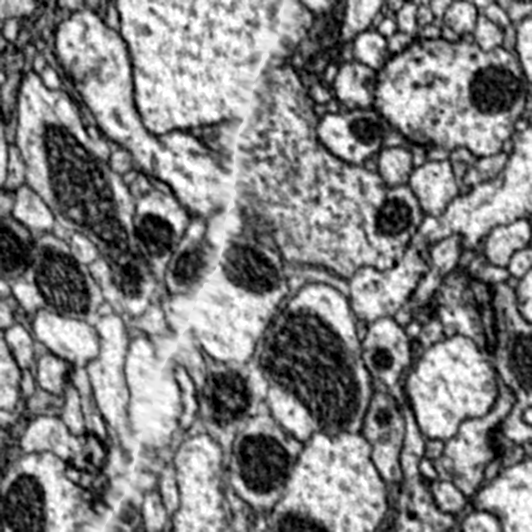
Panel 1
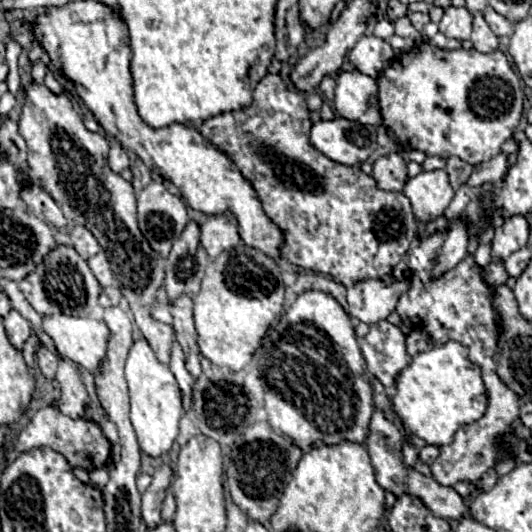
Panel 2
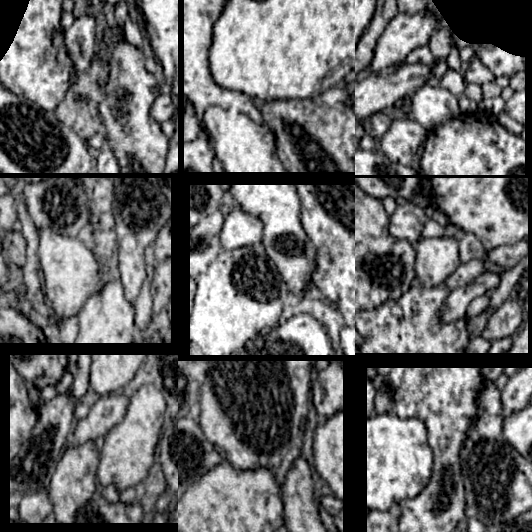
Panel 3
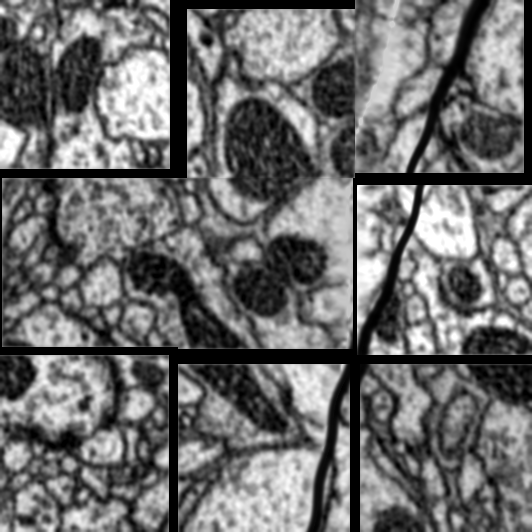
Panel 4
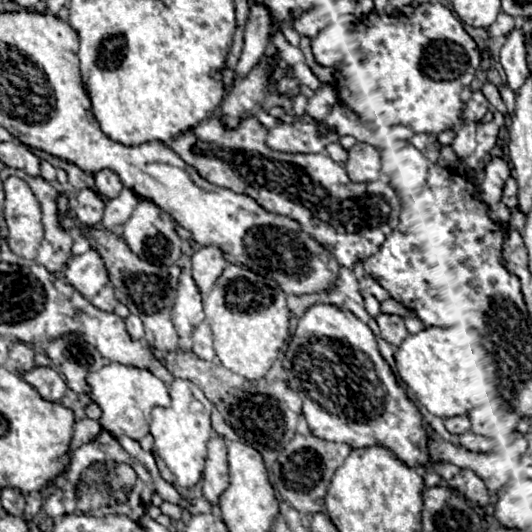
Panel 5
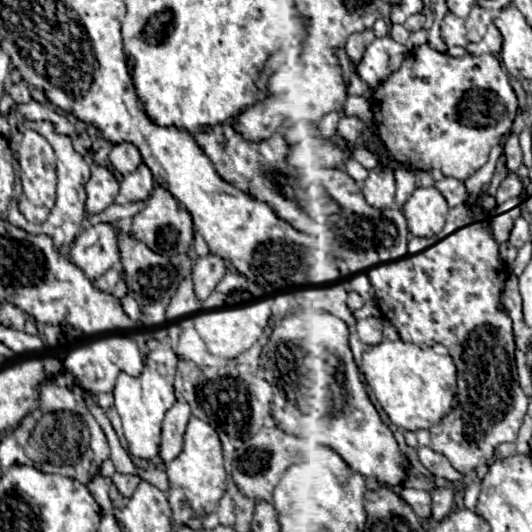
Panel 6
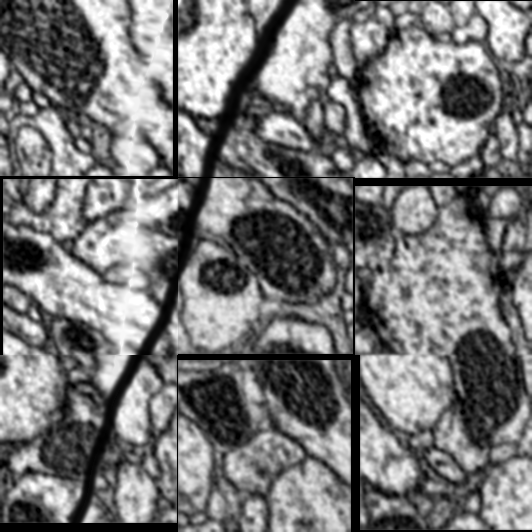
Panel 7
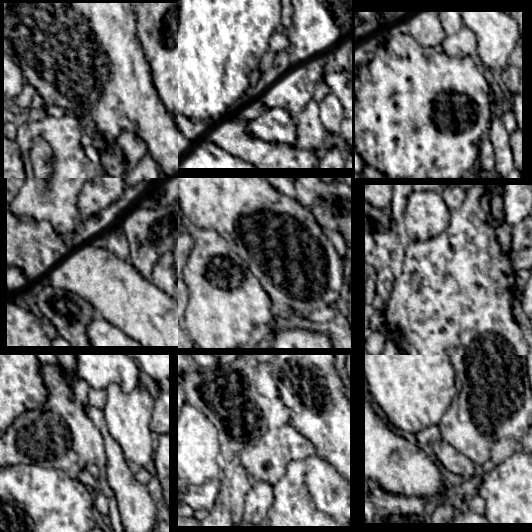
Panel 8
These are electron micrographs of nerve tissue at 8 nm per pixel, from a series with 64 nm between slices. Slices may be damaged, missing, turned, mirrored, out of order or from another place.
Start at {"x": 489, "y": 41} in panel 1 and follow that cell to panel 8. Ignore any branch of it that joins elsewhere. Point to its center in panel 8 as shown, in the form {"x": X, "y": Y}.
{"x": 452, "y": 18}

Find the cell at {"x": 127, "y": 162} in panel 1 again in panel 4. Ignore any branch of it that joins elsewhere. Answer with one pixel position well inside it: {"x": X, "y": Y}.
{"x": 381, "y": 407}

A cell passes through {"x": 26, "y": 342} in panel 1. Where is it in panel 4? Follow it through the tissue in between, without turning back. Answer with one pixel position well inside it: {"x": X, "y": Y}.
{"x": 518, "y": 290}

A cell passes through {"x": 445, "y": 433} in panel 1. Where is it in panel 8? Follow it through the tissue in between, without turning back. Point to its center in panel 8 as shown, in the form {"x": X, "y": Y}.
{"x": 414, "y": 385}

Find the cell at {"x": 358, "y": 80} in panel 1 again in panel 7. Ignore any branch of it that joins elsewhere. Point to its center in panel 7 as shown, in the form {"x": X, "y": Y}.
{"x": 335, "y": 114}

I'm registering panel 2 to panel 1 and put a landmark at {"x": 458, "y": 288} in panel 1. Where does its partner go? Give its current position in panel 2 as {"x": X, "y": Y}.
{"x": 456, "y": 293}

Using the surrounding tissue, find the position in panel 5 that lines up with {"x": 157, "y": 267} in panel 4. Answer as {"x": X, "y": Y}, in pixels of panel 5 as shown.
{"x": 371, "y": 216}

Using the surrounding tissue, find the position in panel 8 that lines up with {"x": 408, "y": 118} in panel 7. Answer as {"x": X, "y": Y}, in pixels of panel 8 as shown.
{"x": 399, "y": 131}

